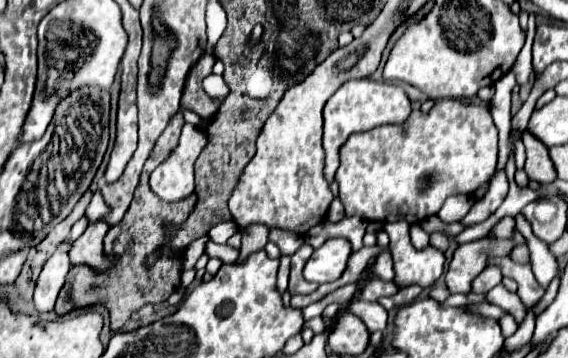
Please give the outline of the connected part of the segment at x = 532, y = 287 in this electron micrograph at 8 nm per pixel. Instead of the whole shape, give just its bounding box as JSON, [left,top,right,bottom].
[489,257,545,307]

